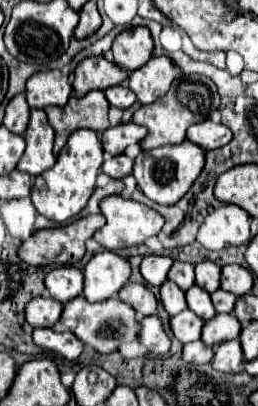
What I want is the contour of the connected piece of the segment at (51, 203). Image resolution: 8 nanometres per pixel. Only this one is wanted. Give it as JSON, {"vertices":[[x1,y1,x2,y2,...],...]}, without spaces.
{"vertices":[[87,128,75,130,69,136,69,142,65,144,63,152,59,154,57,164,51,170,47,170,35,178,35,186,31,190,31,200,33,200,33,206,37,208,37,212,43,214,47,220,53,220,59,224,77,216,95,190,95,180,101,170,101,164,103,164,103,146,101,146,97,132,91,132]]}

